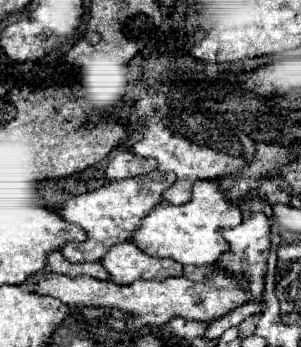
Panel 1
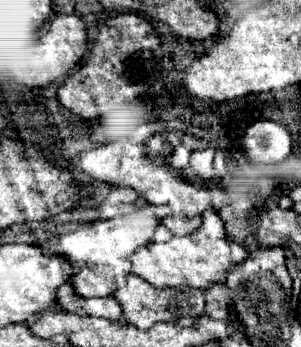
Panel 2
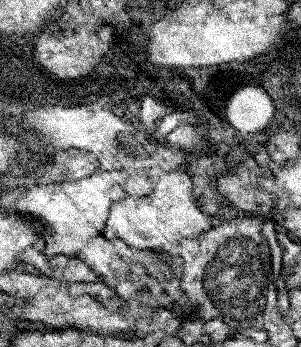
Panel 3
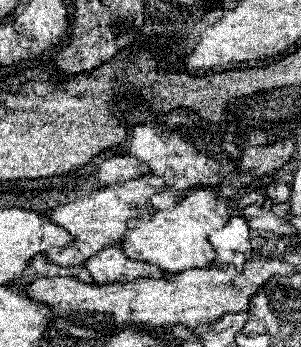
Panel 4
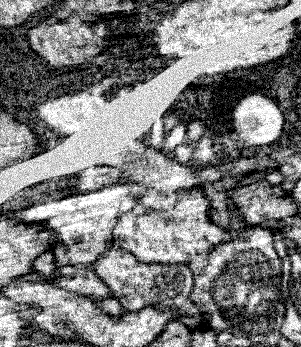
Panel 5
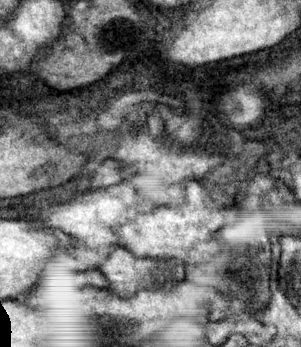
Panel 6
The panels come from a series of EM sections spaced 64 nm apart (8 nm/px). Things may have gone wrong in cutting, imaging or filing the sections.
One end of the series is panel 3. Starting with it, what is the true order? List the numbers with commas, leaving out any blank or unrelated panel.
3, 5, 2, 6, 1, 4

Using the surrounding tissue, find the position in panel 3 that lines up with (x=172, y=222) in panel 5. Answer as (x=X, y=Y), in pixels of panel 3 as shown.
(x=163, y=209)

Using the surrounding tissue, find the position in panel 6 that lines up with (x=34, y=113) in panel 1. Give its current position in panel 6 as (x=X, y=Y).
(x=25, y=126)

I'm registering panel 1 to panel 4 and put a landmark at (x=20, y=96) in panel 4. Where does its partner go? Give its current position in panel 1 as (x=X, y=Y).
(x=40, y=95)

